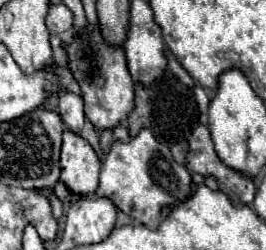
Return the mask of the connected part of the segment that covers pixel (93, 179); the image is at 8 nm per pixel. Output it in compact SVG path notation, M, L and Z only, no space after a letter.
M63 131L61 181L75 195L95 195L101 163L93 147L77 133Z

